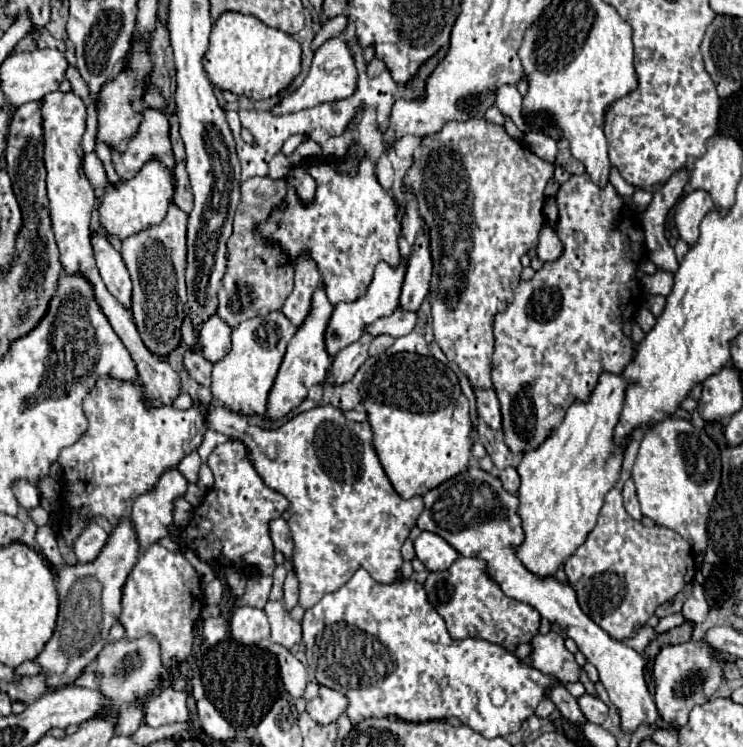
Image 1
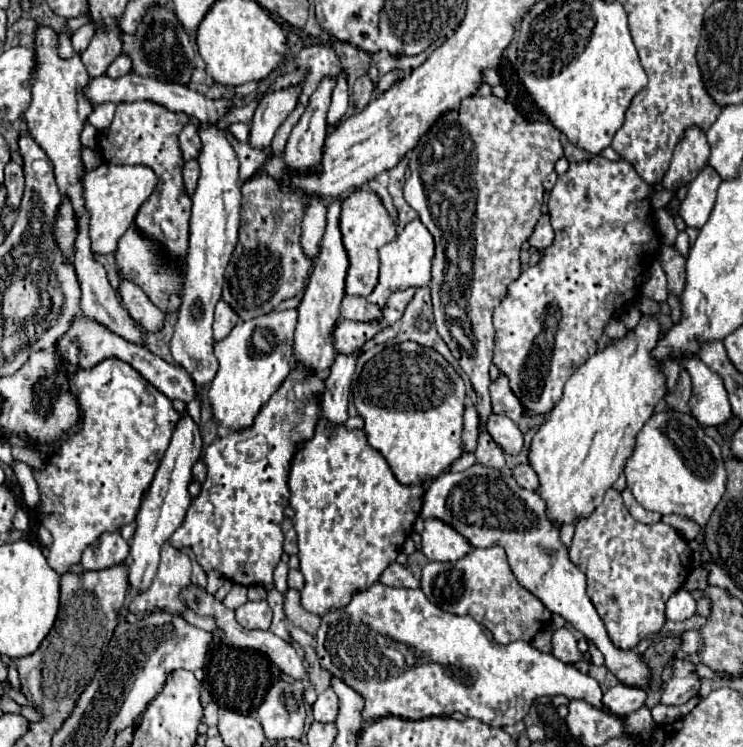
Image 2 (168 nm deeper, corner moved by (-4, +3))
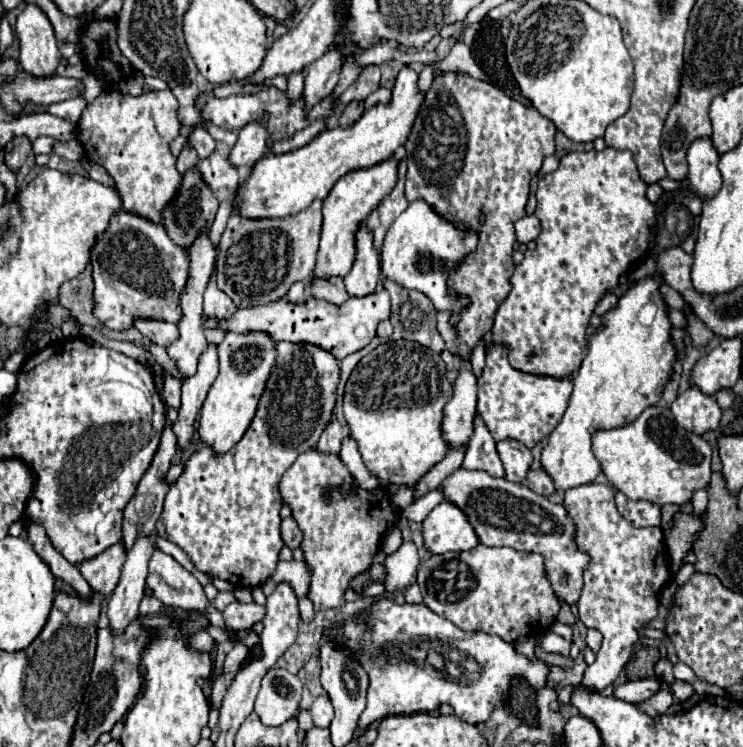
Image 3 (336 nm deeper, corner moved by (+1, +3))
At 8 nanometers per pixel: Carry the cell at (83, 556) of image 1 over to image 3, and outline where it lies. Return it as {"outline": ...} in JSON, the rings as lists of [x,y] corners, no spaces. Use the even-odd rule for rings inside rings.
{"outline":[[[116,543],[116,545],[108,547],[104,553],[96,555],[94,559],[84,561],[80,565],[80,573],[96,593],[100,593],[108,599],[120,581],[124,555],[126,555],[124,545]]]}

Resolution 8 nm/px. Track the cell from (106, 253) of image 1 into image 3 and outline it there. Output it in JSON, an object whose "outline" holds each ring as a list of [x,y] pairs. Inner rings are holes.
{"outline":[[[136,321],[136,329],[160,347],[168,347],[178,339],[178,327],[166,321]]]}

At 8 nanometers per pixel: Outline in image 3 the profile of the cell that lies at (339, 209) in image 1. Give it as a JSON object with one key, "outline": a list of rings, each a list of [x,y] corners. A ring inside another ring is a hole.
{"outline":[[[360,227],[356,233],[356,261],[350,273],[344,277],[344,285],[352,297],[364,297],[376,291],[378,281],[378,251],[372,245],[372,235],[366,231],[366,227]]]}

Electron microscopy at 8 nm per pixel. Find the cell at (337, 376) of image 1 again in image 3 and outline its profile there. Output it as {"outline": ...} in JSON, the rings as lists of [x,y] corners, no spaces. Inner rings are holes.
{"outline":[[[332,415],[332,421],[330,421],[330,425],[324,429],[324,433],[322,433],[322,437],[320,437],[316,449],[318,449],[320,453],[332,453],[332,455],[338,455],[338,453],[340,453],[342,439],[344,439],[342,427],[340,427],[340,423],[336,421],[336,415]]]}

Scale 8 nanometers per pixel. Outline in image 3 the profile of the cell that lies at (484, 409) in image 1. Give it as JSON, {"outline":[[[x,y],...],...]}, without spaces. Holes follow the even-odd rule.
{"outline":[[[500,441],[498,453],[506,469],[506,479],[524,483],[532,465],[532,453],[518,441]]]}

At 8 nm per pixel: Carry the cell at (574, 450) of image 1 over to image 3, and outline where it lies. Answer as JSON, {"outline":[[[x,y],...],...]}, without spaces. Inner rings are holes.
{"outline":[[[646,277],[632,285],[618,299],[614,309],[602,315],[602,325],[590,337],[588,355],[574,375],[574,391],[568,399],[564,417],[542,451],[542,467],[554,479],[558,491],[592,483],[600,473],[600,463],[590,443],[596,429],[624,427],[662,397],[668,373],[676,361],[676,347],[672,347],[670,337],[672,323],[668,319],[668,305],[662,299],[660,283],[654,279],[656,277]],[[646,303],[658,305],[658,313],[648,327],[638,321],[638,313]]]}

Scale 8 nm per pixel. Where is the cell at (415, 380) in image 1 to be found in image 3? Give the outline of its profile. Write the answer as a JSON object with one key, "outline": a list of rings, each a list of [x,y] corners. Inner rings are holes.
{"outline":[[[388,341],[368,353],[352,375],[344,391],[344,417],[350,427],[350,437],[358,443],[358,451],[370,475],[392,485],[414,485],[428,473],[444,455],[448,447],[442,439],[442,407],[452,399],[452,383],[446,379],[446,365],[436,351],[412,341]]]}

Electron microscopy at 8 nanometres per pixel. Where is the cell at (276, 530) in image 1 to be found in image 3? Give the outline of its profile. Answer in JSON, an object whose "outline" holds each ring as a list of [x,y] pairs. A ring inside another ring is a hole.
{"outline":[[[288,517],[288,519],[282,519],[282,541],[290,547],[290,549],[298,549],[300,543],[302,543],[302,531],[298,527],[298,523]]]}

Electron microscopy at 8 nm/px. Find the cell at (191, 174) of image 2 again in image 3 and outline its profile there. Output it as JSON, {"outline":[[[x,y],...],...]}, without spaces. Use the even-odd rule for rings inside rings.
{"outline":[[[188,143],[188,145],[184,145],[184,149],[180,151],[180,155],[178,155],[178,171],[180,173],[184,173],[186,169],[190,169],[190,167],[194,167],[198,163],[198,155],[196,155],[196,149]]]}

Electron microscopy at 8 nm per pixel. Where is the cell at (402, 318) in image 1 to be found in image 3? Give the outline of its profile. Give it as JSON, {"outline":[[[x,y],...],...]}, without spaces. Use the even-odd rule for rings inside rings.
{"outline":[[[308,279],[306,281],[308,291],[316,297],[316,299],[326,299],[330,303],[344,303],[348,299],[348,293],[344,289],[344,281],[342,279]]]}

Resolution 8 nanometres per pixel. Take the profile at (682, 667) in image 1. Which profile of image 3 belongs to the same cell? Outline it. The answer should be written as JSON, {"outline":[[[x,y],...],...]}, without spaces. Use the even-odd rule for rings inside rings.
{"outline":[[[660,691],[652,699],[646,699],[644,703],[636,703],[636,709],[650,715],[650,717],[658,717],[658,715],[666,713],[666,709],[670,705],[672,705],[672,693],[670,691]]]}

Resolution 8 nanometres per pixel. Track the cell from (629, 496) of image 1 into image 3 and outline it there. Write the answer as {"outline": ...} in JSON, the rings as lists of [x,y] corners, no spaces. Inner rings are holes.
{"outline":[[[616,493],[616,507],[620,515],[630,521],[634,527],[648,527],[648,525],[660,525],[660,507],[656,503],[648,501],[632,501],[624,493]]]}

